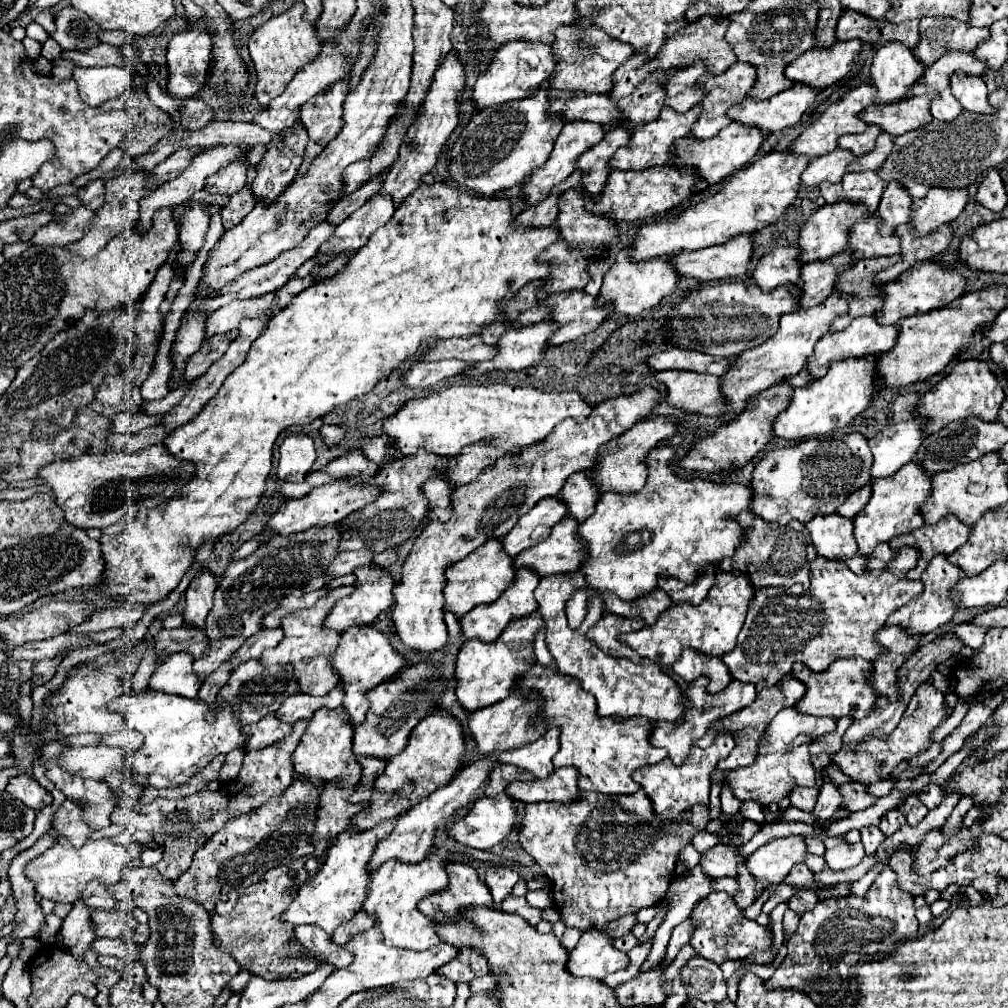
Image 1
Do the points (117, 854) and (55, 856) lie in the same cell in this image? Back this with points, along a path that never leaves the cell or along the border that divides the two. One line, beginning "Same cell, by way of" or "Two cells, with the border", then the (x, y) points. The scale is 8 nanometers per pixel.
Same cell, by way of (92, 860), (72, 858)

